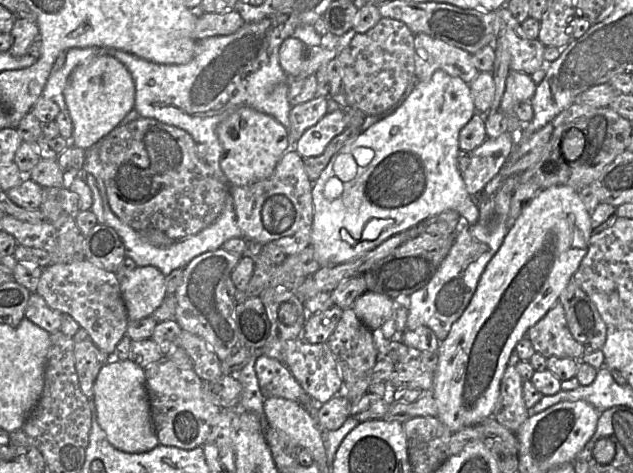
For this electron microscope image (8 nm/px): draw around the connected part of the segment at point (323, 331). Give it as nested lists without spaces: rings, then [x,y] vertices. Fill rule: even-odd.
[[[333,306],[328,310],[308,315],[301,339],[310,344],[326,343],[341,319],[343,309]]]

